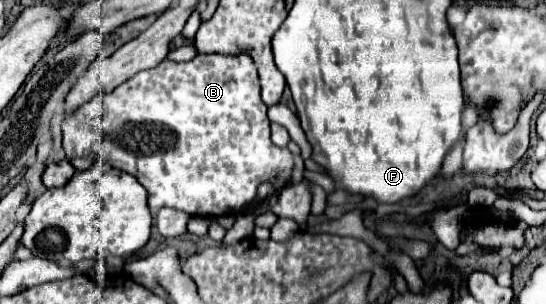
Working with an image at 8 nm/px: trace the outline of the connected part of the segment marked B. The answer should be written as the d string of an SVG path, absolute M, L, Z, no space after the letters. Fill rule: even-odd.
M197 54L189 62L163 60L159 66L129 78L111 94L97 94L77 112L79 150L71 150L71 164L75 170L89 170L95 162L103 160L135 176L149 194L147 202L151 212L169 206L191 216L215 218L247 208L255 200L257 184L265 180L277 180L281 186L289 182L293 156L287 148L279 148L271 142L267 106L261 100L255 64L247 54Z

